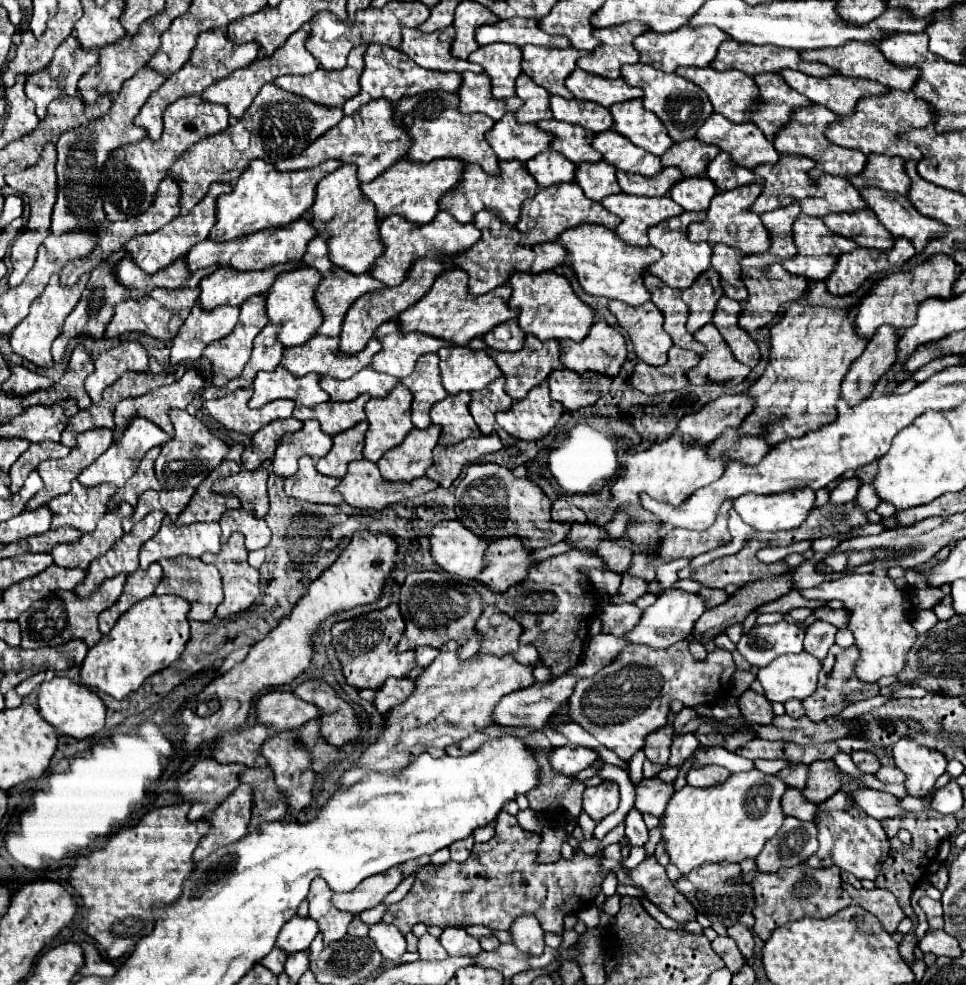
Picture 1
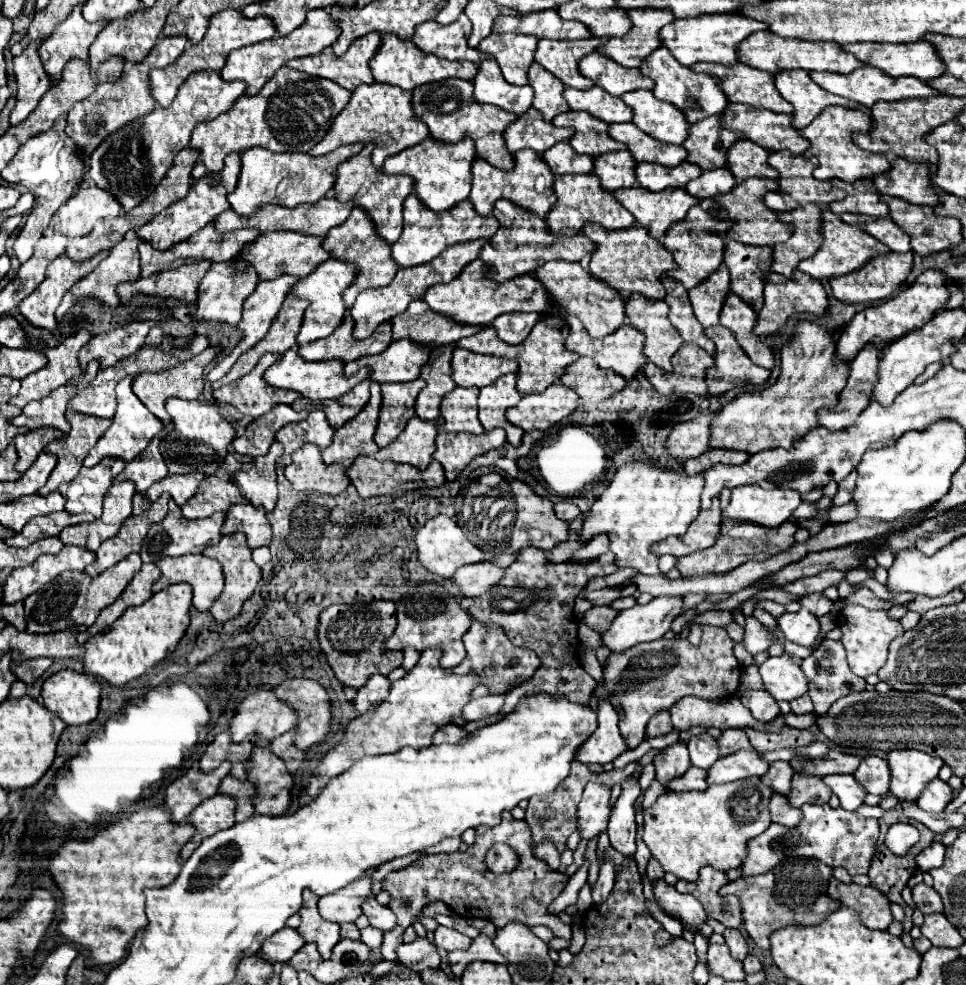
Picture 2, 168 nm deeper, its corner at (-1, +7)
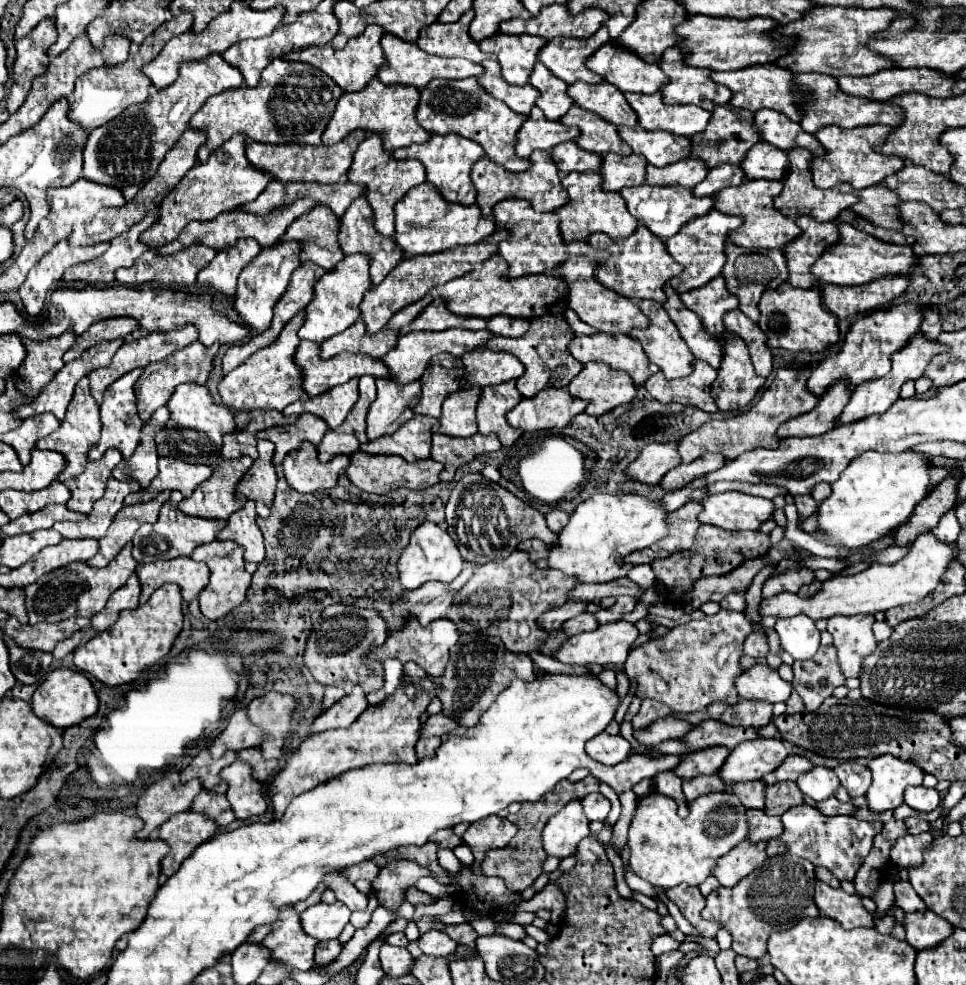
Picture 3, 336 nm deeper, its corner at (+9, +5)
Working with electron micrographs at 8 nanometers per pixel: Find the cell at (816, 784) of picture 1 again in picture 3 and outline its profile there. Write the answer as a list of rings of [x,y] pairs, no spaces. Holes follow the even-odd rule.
[[[784,781],[772,787],[766,787],[766,805],[764,813],[766,815],[782,815],[788,807],[800,805],[804,801],[802,791],[798,789],[796,783]]]

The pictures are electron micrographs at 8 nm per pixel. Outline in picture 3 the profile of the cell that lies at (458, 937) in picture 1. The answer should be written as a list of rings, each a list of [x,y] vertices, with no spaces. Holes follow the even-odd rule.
[[[430,929],[424,935],[420,935],[418,947],[422,949],[424,955],[430,955],[430,957],[446,957],[446,955],[450,955],[450,953],[456,951],[458,943],[452,941],[444,931]]]

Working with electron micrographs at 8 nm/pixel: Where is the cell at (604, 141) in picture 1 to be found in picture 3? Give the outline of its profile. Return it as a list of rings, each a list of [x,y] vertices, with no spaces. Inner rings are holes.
[[[640,125],[620,127],[618,133],[634,153],[644,155],[654,167],[666,167],[690,155],[690,137],[678,137],[662,129],[646,131]]]

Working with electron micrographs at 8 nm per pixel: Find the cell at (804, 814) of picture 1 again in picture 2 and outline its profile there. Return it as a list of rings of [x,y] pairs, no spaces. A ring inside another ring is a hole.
[[[772,795],[772,803],[770,803],[770,811],[772,811],[772,821],[774,823],[782,823],[786,827],[796,827],[802,819],[802,811],[792,807],[788,803],[788,797],[784,795]]]

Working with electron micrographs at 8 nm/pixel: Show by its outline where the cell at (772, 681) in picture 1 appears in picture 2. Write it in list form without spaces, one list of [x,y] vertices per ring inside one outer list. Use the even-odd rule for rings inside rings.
[[[788,653],[780,657],[768,657],[760,665],[760,675],[764,689],[778,701],[792,701],[808,691],[808,679],[804,677],[802,667],[796,665]]]

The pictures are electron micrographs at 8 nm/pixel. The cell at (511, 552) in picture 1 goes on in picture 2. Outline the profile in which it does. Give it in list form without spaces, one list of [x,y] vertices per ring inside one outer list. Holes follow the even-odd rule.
[[[480,561],[472,565],[464,565],[456,571],[452,581],[460,585],[464,597],[478,597],[492,587],[496,587],[504,577],[504,569],[492,561]]]

